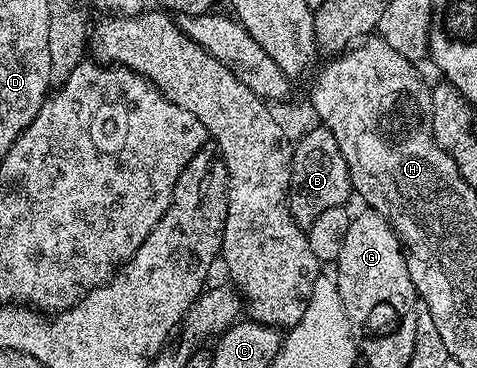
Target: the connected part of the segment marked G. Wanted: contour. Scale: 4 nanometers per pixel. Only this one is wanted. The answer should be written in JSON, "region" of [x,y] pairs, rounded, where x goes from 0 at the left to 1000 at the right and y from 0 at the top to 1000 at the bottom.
{"region":[[[761,571],[736,595],[704,726],[713,821],[721,821],[721,853],[730,853],[736,886],[771,878],[776,856],[807,826],[818,837],[860,837],[872,821],[860,712],[843,655],[795,576]]]}

